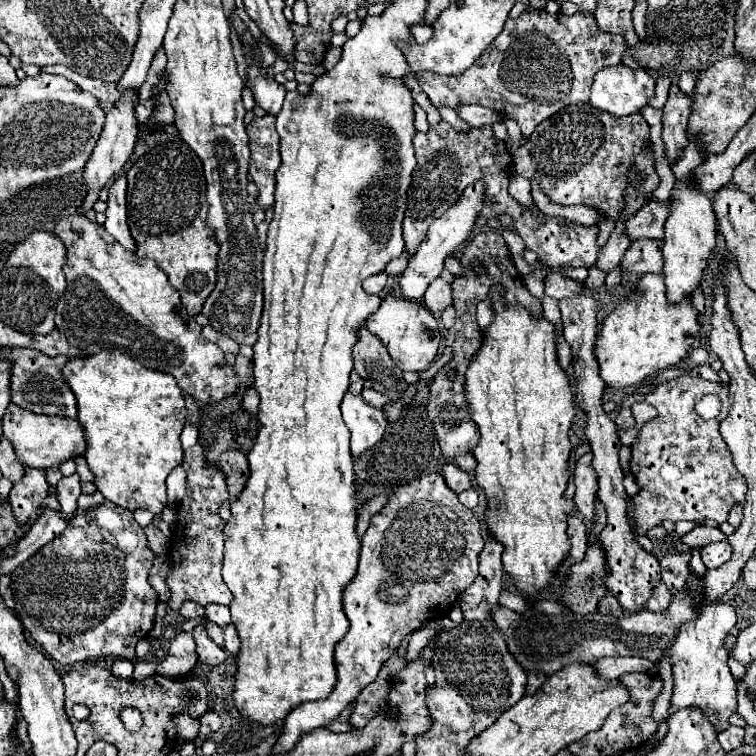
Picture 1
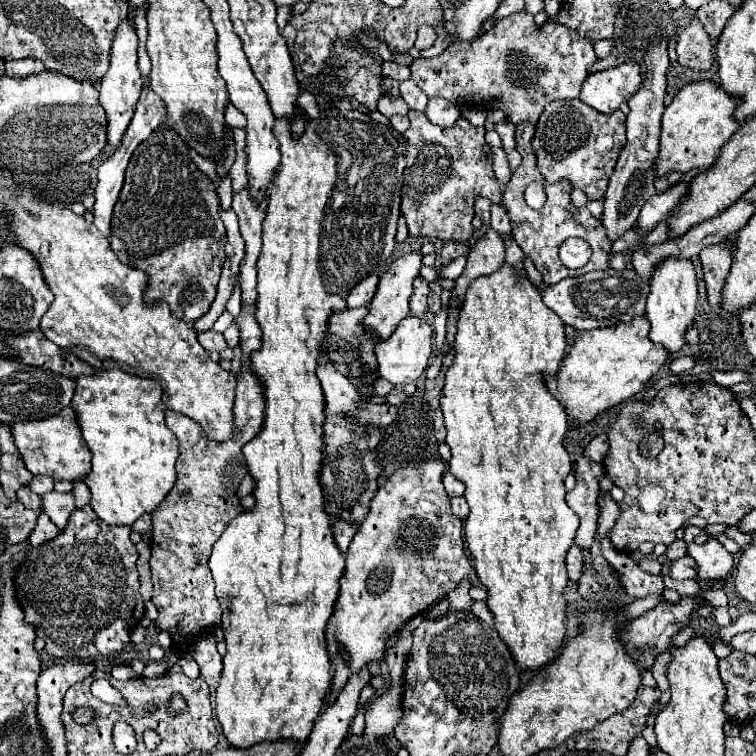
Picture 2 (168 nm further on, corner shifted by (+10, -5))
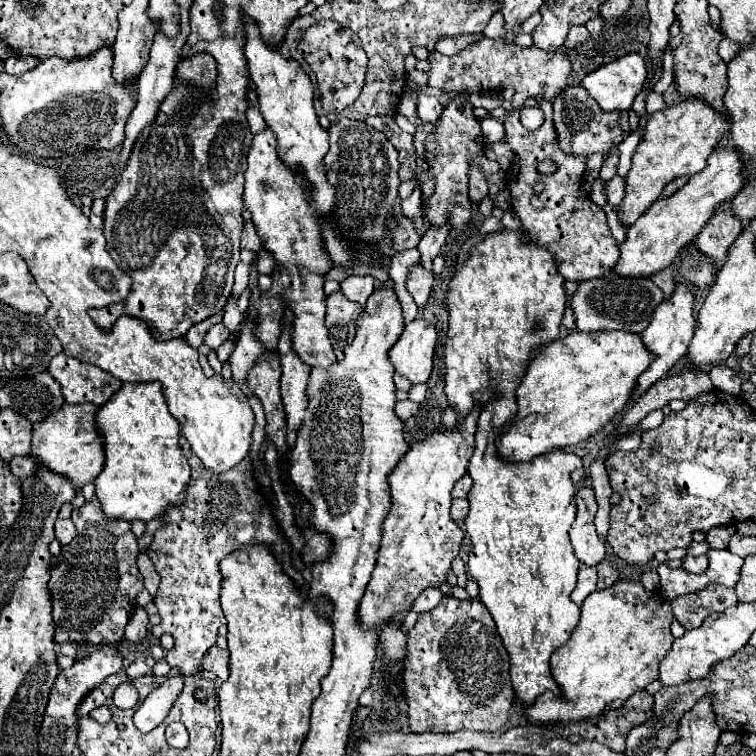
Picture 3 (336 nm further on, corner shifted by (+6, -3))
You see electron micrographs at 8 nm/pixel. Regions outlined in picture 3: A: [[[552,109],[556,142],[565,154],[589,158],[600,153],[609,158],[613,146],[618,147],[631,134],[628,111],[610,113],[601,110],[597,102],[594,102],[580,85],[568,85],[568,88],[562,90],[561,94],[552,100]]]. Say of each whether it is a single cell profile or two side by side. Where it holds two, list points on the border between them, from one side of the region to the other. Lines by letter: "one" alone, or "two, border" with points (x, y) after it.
A: one

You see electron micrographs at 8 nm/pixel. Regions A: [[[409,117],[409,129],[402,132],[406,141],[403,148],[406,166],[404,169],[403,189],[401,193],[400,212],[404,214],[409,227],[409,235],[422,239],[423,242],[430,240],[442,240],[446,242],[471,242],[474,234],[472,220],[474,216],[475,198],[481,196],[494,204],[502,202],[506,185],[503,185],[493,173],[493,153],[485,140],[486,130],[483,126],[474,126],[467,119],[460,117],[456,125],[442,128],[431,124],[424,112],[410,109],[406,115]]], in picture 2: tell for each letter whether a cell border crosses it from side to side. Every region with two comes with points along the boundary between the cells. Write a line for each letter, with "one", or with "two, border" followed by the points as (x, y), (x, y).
A: one

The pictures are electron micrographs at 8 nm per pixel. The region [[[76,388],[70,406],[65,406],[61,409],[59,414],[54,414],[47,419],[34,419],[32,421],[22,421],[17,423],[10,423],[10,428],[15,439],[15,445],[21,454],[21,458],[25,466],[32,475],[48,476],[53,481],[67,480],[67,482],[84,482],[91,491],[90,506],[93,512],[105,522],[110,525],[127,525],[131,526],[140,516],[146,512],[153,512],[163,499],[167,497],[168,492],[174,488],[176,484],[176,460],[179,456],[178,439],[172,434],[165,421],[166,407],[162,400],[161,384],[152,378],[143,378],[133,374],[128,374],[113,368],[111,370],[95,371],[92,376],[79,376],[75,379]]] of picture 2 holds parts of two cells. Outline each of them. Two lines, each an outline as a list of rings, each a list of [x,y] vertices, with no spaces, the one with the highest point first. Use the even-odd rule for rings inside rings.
[[[118,368],[95,371],[94,375],[79,376],[75,381],[70,405],[77,414],[83,439],[92,455],[92,469],[84,481],[91,491],[90,506],[105,524],[131,526],[146,512],[153,512],[176,484],[178,439],[165,421],[166,407],[161,384],[152,378],[128,374]]]
[[[65,406],[59,414],[47,419],[10,423],[15,445],[25,466],[32,475],[48,476],[53,481],[84,482],[92,469],[92,455],[83,439],[77,414],[72,406]]]

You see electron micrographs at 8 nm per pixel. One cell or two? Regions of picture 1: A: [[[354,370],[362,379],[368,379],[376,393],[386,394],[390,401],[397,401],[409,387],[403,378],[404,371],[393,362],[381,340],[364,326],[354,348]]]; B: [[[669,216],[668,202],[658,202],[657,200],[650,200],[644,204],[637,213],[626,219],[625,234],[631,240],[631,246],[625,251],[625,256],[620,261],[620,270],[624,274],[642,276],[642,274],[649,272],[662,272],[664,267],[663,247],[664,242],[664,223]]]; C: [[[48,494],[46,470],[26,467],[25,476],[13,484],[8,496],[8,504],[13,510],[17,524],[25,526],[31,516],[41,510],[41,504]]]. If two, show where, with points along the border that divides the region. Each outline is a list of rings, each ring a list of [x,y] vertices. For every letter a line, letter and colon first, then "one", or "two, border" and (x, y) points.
A: one
B: two, border (661, 240), (659, 238), (639, 238), (631, 242)
C: one

